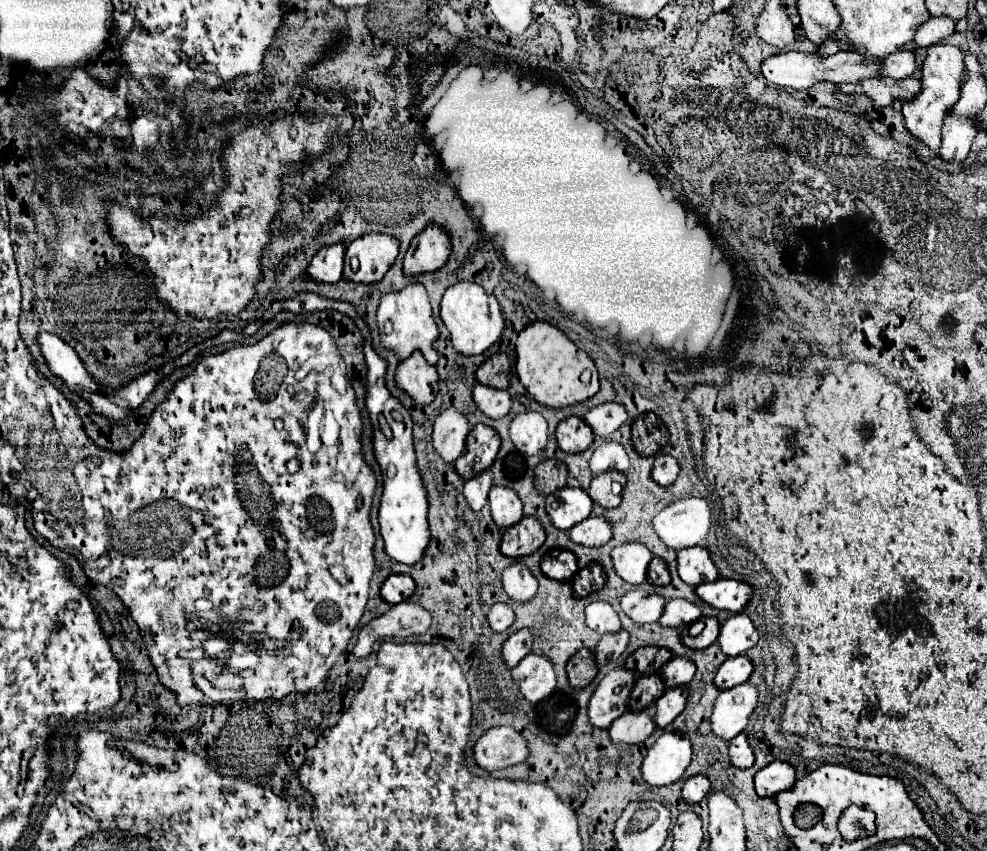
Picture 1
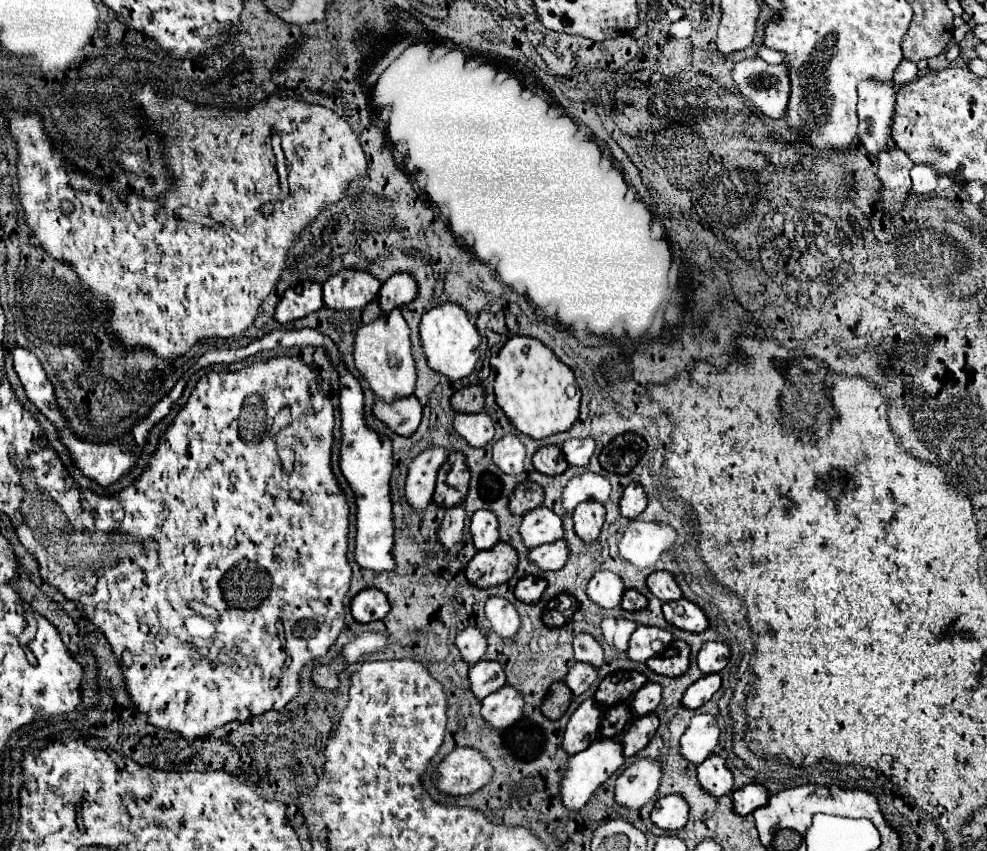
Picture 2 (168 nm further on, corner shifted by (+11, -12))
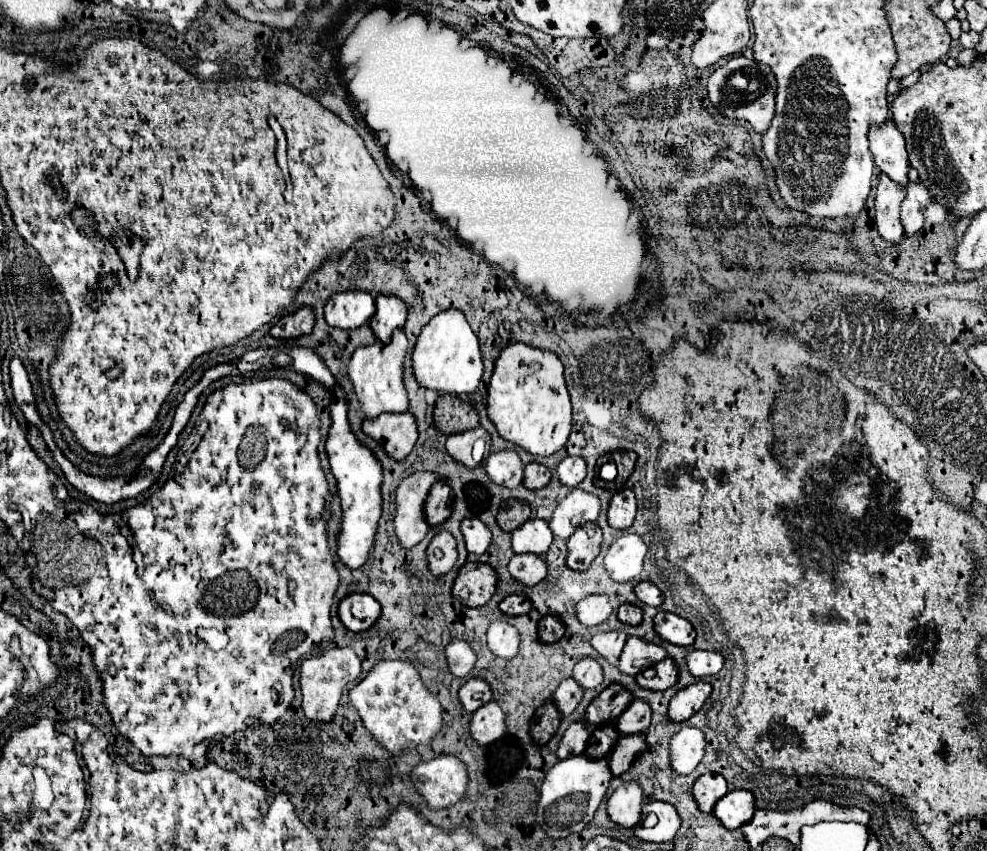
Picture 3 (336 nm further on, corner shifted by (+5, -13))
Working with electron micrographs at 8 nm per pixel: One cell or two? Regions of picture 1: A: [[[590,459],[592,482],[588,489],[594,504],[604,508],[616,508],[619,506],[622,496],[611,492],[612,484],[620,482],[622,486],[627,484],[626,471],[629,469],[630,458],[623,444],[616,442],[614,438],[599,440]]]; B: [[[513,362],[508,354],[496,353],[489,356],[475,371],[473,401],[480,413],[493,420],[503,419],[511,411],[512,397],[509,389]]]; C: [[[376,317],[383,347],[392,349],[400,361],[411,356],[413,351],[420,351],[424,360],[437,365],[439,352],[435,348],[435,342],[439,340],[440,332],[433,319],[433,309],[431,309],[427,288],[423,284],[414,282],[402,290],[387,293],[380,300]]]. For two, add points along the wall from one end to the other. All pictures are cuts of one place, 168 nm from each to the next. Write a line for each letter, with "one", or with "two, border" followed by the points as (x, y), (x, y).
A: two, border (625, 473), (620, 470), (606, 470), (593, 477)
B: two, border (476, 383), (480, 382), (486, 386), (508, 390)
C: one

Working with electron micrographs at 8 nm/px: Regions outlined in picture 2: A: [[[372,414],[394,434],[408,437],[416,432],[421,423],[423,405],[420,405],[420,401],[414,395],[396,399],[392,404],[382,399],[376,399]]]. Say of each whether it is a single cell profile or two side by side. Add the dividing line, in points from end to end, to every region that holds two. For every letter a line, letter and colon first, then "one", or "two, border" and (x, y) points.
A: one

